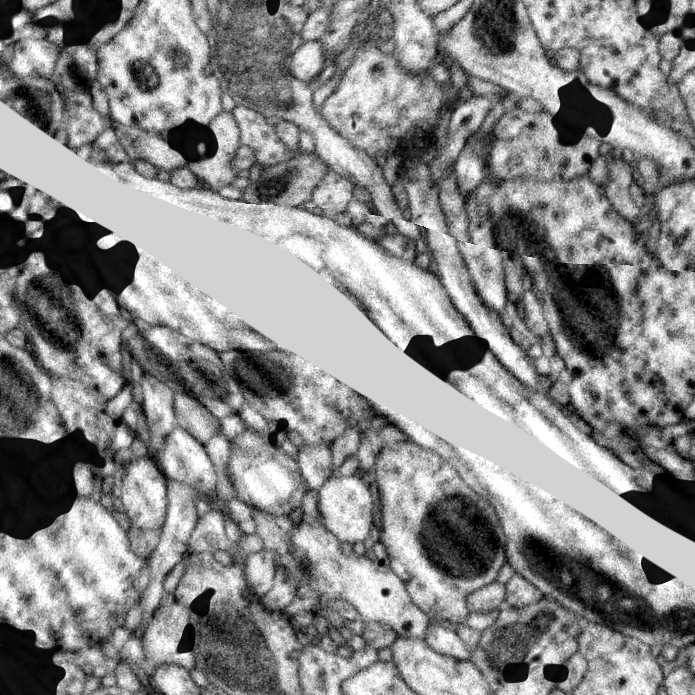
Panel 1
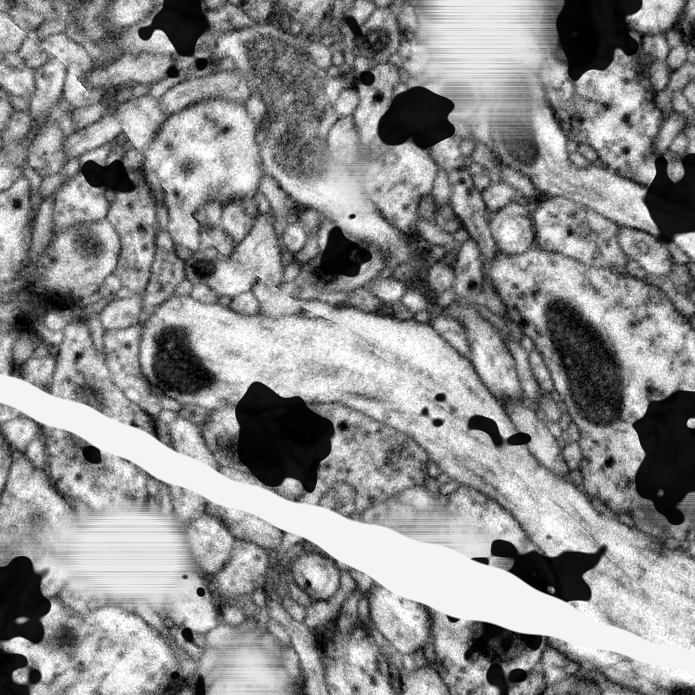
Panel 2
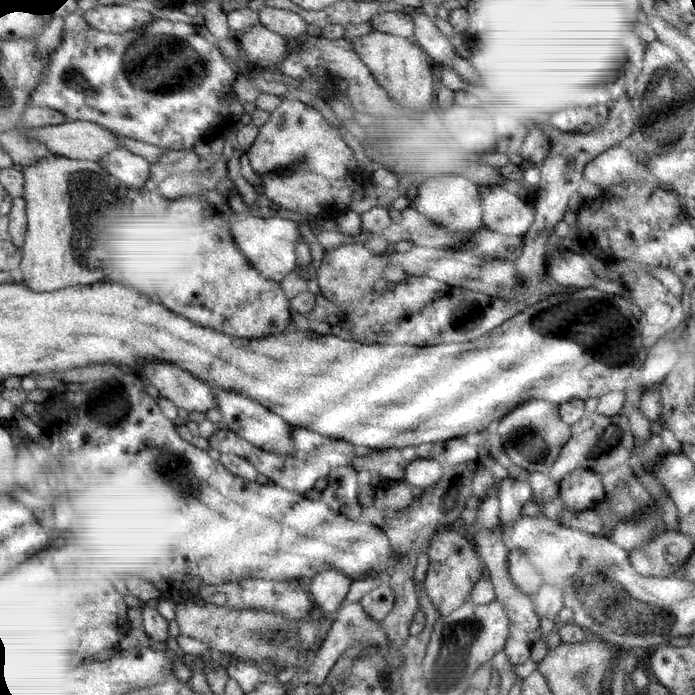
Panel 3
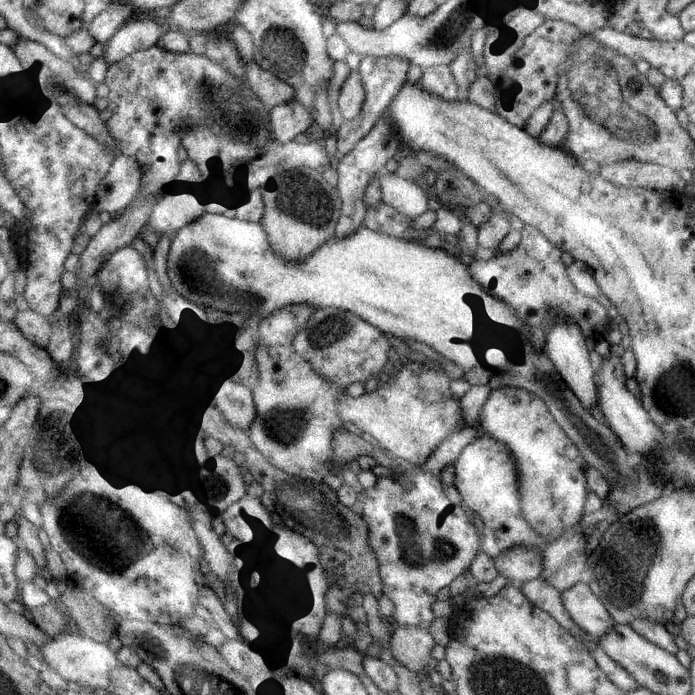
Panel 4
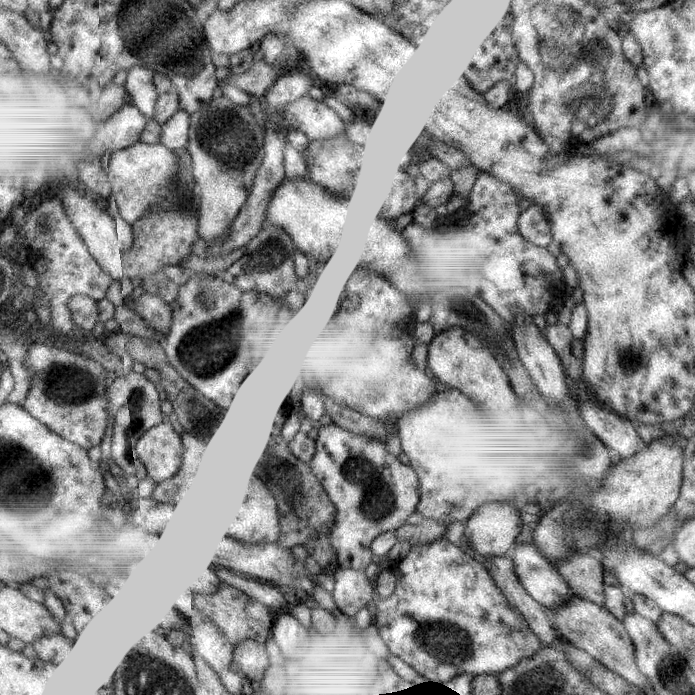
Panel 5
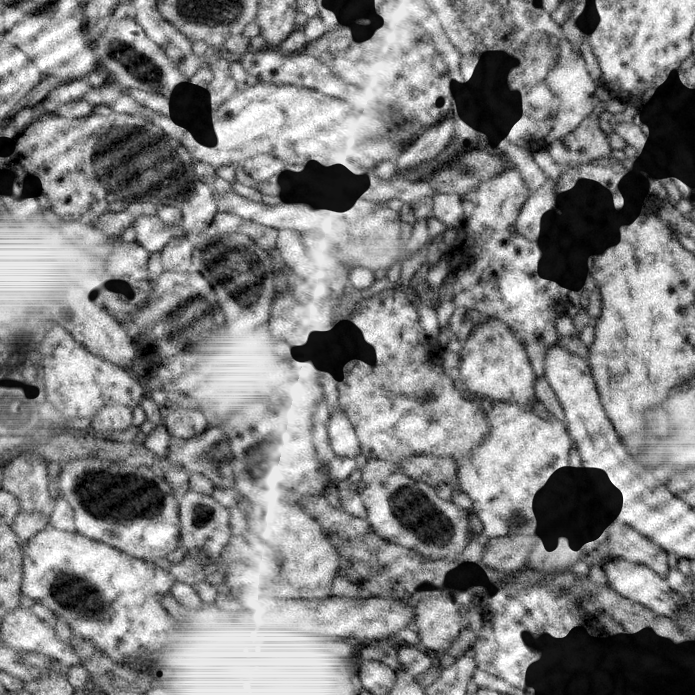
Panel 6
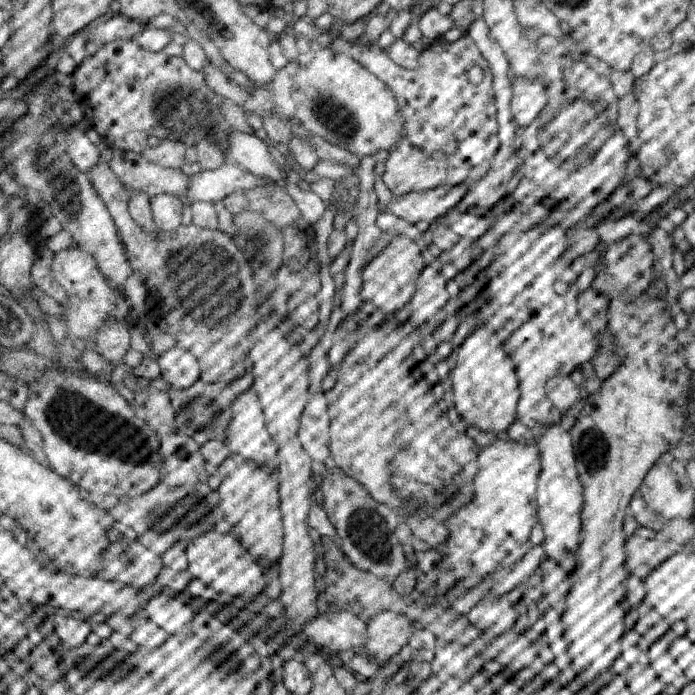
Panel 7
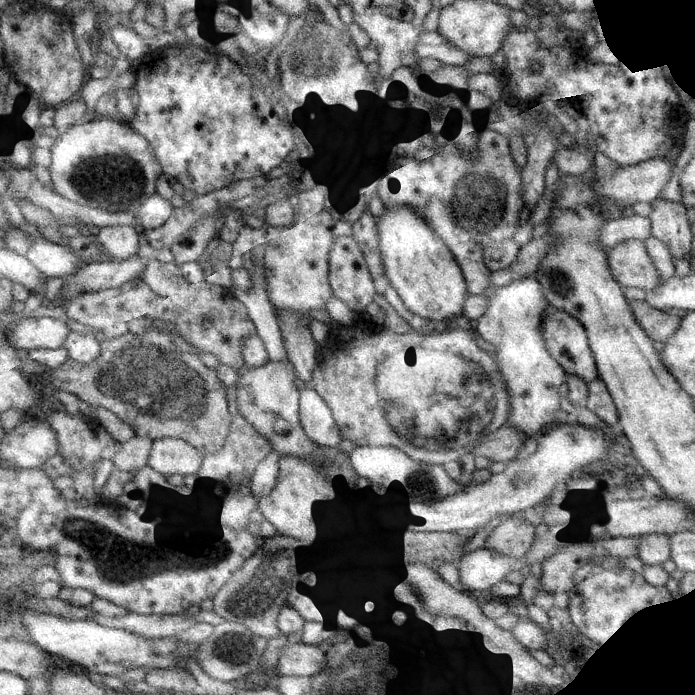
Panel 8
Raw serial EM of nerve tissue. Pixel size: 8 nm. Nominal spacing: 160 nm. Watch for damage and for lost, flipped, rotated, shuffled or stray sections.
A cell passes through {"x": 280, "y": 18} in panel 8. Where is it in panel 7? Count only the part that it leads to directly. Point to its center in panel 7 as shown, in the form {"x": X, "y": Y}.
{"x": 528, "y": 98}

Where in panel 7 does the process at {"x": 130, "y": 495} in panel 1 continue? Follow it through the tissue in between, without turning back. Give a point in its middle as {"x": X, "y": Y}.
{"x": 219, "y": 559}

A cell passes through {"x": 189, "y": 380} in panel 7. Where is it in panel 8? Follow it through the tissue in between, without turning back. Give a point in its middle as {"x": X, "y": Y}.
{"x": 170, "y": 455}

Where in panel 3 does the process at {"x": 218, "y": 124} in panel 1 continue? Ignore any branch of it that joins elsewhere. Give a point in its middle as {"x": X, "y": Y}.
{"x": 531, "y": 435}

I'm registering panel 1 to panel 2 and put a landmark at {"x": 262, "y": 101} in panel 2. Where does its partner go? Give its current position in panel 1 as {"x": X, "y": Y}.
{"x": 215, "y": 30}

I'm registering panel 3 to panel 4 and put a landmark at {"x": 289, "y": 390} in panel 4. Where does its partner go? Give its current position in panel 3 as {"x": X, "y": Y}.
{"x": 475, "y": 258}

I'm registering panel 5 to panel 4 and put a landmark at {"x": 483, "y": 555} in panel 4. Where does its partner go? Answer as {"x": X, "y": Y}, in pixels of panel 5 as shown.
{"x": 420, "y": 508}

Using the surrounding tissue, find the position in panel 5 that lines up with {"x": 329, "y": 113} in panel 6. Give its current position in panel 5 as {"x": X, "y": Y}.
{"x": 342, "y": 17}

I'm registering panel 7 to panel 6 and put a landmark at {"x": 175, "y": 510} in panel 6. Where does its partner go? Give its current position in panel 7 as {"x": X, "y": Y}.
{"x": 150, "y": 460}

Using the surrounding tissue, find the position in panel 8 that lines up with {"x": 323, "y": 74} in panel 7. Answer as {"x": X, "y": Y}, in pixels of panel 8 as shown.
{"x": 85, "y": 158}

